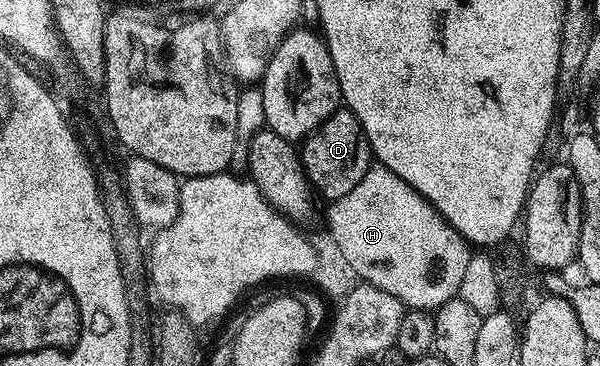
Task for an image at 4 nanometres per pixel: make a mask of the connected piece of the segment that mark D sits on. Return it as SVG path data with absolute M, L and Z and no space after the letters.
M340 107L318 130L305 138L300 145L302 170L310 181L310 188L327 202L348 195L360 179L370 170L372 154L370 144L351 109Z

